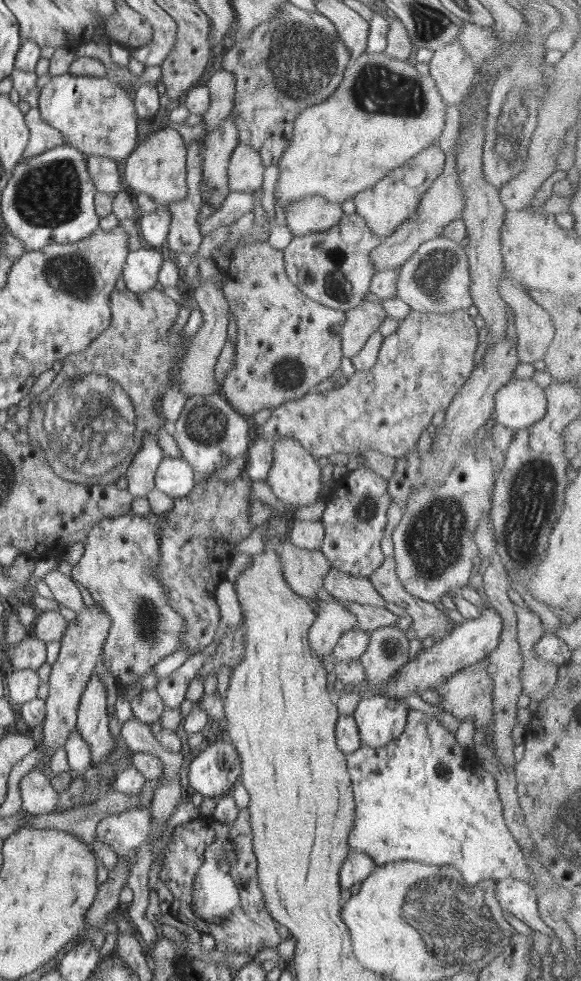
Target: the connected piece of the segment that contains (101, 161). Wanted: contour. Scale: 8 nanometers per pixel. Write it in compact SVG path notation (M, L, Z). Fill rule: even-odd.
M88 156L86 167L97 191L117 194L124 189L116 160L104 156Z

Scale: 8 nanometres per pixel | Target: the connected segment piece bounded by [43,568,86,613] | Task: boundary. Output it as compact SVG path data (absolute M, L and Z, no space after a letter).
M58 568L52 569L52 571L44 575L43 579L48 587L50 587L50 591L52 591L54 598L59 604L76 613L86 607L80 590L78 590L74 581L66 574L63 574Z

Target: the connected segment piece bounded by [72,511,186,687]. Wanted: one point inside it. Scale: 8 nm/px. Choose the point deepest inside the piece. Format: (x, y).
(120, 554)

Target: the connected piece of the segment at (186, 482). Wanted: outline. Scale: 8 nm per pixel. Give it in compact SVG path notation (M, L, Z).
M165 455L155 472L155 487L173 499L186 497L196 484L197 474L183 458Z

